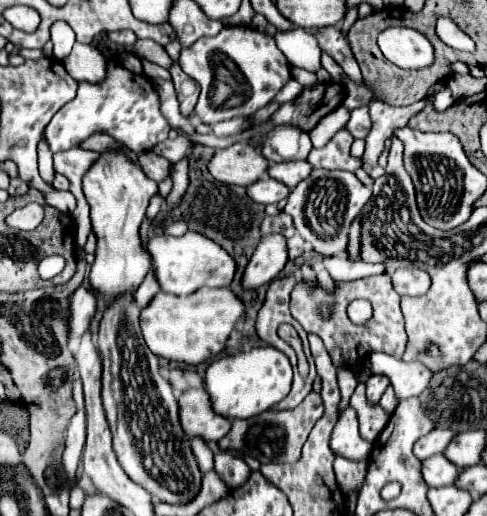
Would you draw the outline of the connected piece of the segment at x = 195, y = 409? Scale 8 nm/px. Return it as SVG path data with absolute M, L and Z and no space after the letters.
M189 389L179 395L181 407L181 425L185 433L193 439L195 435L205 437L207 441L219 441L231 431L231 421L227 417L219 417L211 409L211 397L207 397L207 389Z

